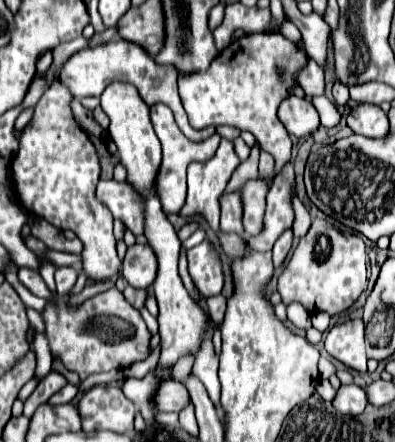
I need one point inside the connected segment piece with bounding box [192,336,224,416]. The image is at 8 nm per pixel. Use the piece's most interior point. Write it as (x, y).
(206, 366)

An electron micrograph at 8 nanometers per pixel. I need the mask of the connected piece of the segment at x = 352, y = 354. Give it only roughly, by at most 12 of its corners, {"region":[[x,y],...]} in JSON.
{"region":[[364,320],[330,328],[324,344],[348,368],[366,372]]}

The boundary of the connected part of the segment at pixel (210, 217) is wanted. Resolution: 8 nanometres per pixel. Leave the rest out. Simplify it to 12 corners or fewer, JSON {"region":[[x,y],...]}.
{"region":[[220,140],[208,162],[188,166],[188,198],[178,212],[219,232],[220,204],[240,158]]}

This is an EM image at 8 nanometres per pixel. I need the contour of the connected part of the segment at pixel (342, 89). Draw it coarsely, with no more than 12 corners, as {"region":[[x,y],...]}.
{"region":[[334,82],[332,94],[338,106],[350,100],[348,86]]}

